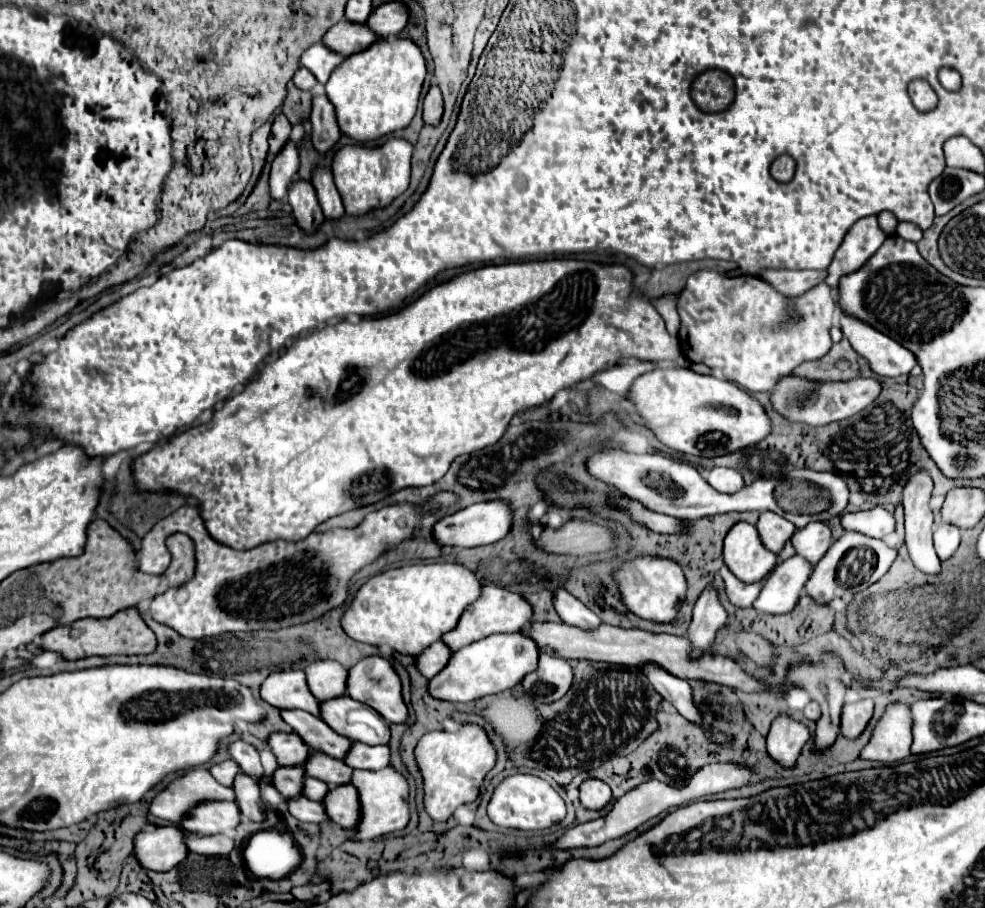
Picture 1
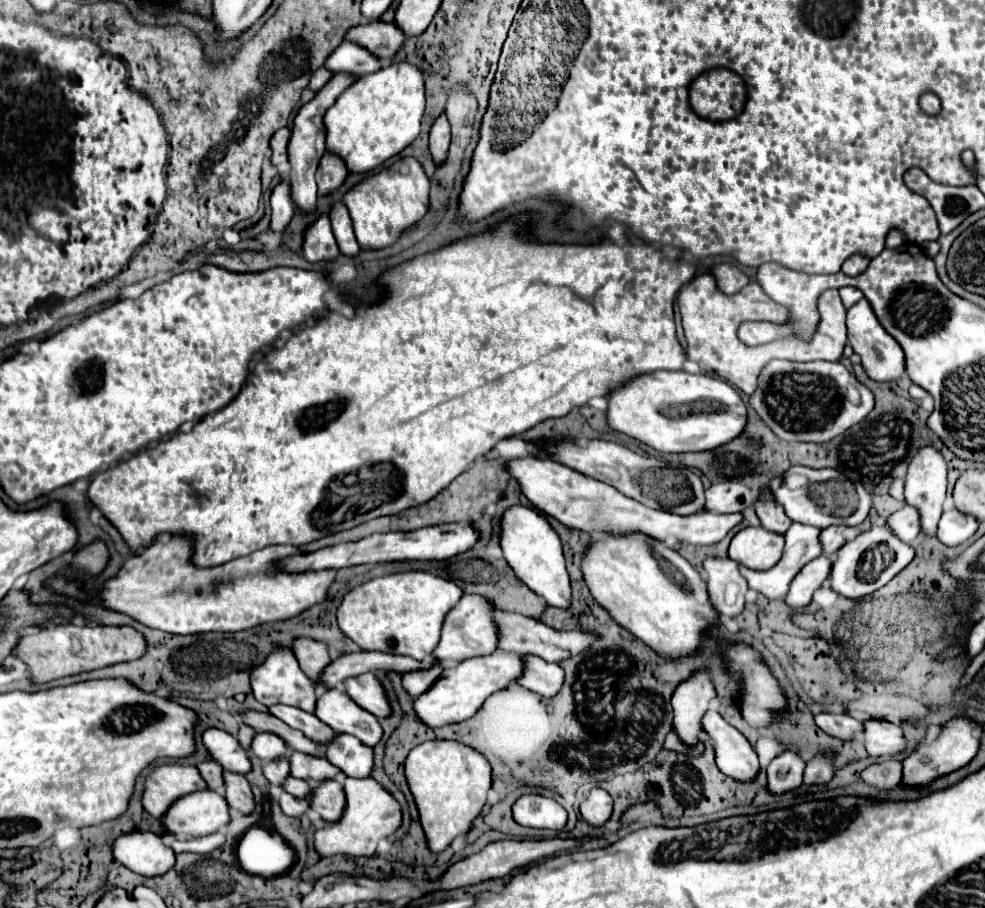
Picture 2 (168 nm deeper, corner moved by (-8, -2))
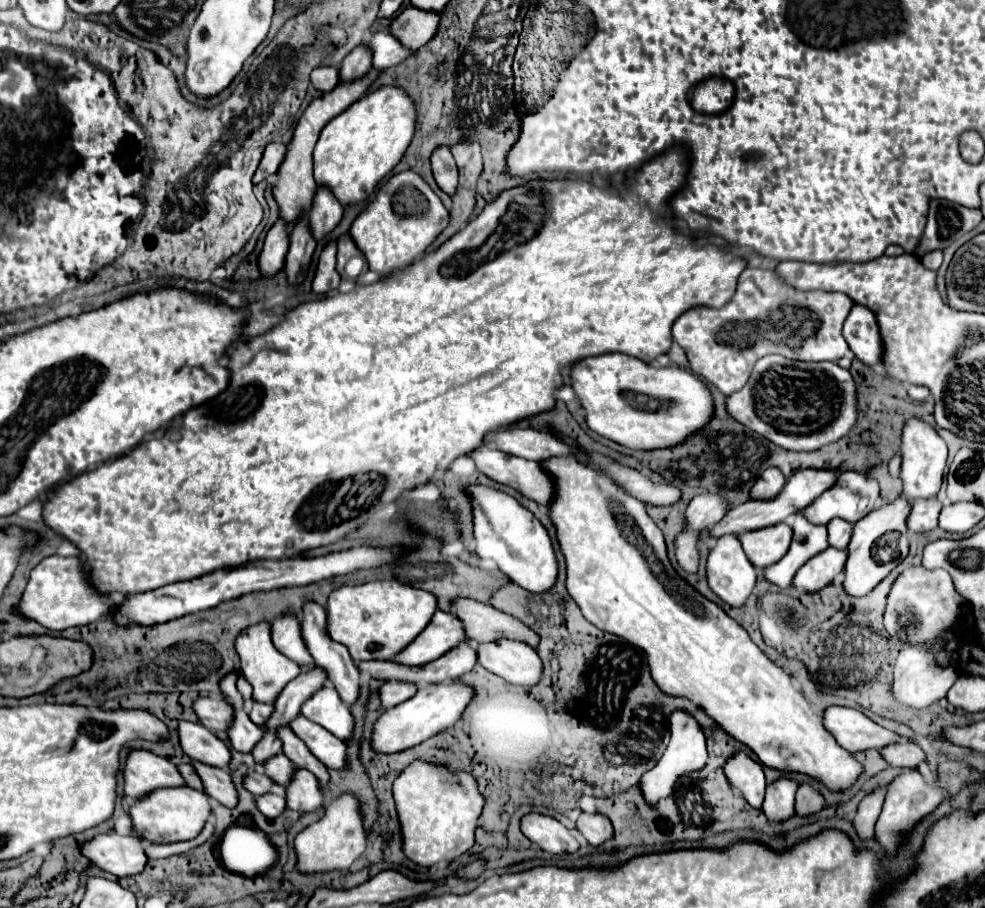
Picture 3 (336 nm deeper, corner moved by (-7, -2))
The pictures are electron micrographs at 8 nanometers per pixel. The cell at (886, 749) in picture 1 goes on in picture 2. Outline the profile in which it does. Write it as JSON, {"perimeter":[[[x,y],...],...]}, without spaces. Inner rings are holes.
{"perimeter":[[[890,760],[882,764],[872,764],[862,772],[862,780],[874,788],[888,792],[902,780],[902,762]]]}

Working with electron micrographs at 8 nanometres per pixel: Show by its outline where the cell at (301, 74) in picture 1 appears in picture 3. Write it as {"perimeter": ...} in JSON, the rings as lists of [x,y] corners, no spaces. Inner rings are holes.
{"perimeter":[[[319,66],[311,72],[311,84],[321,92],[331,92],[339,84],[339,70],[333,66]]]}

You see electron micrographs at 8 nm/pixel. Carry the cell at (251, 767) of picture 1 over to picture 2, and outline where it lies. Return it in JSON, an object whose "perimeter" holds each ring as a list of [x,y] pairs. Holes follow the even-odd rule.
{"perimeter":[[[208,728],[202,734],[202,744],[206,746],[212,760],[216,760],[224,770],[238,774],[250,772],[250,760],[246,756],[246,750],[228,732],[218,728]]]}

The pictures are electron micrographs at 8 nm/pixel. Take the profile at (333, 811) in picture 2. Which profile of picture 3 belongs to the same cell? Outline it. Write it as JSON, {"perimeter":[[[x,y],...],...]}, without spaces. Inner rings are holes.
{"perimeter":[[[299,768],[287,784],[287,808],[297,812],[315,812],[325,806],[323,788],[319,788],[319,780],[303,768]]]}

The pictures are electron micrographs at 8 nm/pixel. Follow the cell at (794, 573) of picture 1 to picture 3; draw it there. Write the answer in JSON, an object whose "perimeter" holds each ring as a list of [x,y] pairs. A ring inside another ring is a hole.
{"perimeter":[[[829,546],[825,552],[813,556],[811,560],[807,560],[807,564],[803,564],[803,568],[799,568],[793,586],[805,592],[817,592],[831,584],[831,580],[843,572],[845,560],[847,560],[845,550]]]}

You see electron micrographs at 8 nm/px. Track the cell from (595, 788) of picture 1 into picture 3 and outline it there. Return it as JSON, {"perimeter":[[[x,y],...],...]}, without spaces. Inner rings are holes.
{"perimeter":[[[581,812],[577,818],[577,828],[587,838],[587,842],[593,846],[599,846],[613,836],[611,820],[607,820],[607,816],[603,816],[601,812],[597,812],[597,814]]]}

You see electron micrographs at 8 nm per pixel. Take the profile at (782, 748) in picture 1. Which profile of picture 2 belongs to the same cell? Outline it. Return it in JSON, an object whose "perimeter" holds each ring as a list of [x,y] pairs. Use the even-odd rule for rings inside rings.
{"perimeter":[[[784,752],[776,756],[766,770],[768,792],[786,794],[790,790],[796,790],[802,784],[804,766],[804,760],[794,752]]]}

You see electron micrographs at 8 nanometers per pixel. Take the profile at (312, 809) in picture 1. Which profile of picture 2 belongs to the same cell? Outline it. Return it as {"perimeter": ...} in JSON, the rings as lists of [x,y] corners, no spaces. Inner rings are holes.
{"perimeter":[[[286,792],[280,796],[280,808],[286,816],[300,816],[308,810],[308,800],[300,800],[294,796],[288,796]]]}

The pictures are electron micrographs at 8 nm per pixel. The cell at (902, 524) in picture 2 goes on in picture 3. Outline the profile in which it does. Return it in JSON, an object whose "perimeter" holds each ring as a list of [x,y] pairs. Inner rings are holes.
{"perimeter":[[[915,500],[911,504],[911,512],[907,518],[907,528],[909,532],[929,532],[937,528],[937,516],[941,512],[941,504],[933,500]]]}

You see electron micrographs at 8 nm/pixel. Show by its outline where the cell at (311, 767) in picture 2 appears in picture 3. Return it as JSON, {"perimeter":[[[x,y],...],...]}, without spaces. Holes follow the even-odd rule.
{"perimeter":[[[285,754],[273,756],[271,760],[267,760],[267,764],[263,764],[263,770],[269,778],[273,778],[277,784],[287,786],[291,782],[291,776],[295,774],[295,764],[291,764],[291,760],[287,760]]]}

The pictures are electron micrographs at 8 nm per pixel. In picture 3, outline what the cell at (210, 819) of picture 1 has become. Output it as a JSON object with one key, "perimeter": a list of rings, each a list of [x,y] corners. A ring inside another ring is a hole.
{"perimeter":[[[183,786],[183,788],[161,788],[151,792],[149,796],[141,798],[131,810],[131,820],[135,826],[135,832],[145,838],[147,842],[157,844],[169,844],[169,842],[181,842],[191,840],[205,828],[207,818],[211,816],[211,802],[205,792],[199,792],[195,788]]]}

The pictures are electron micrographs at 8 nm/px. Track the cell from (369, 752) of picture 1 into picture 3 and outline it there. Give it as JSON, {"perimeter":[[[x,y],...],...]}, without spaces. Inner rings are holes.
{"perimeter":[[[297,716],[291,724],[293,732],[307,744],[313,756],[317,756],[327,768],[333,770],[345,770],[349,764],[347,756],[347,742],[339,740],[337,736],[331,736],[325,728],[319,728],[319,724],[307,720],[305,716]]]}

